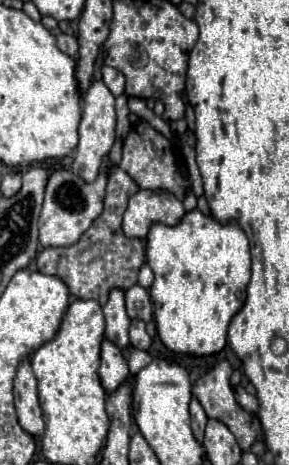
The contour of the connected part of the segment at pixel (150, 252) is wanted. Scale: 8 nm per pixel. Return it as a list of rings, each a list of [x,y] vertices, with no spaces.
[[[199,210],[187,212],[183,216],[183,220],[177,226],[163,226],[163,224],[153,224],[149,234],[147,234],[147,264],[151,266],[153,274],[155,274],[155,282],[149,288],[151,300],[153,300],[153,308],[155,308],[155,324],[157,324],[157,334],[161,338],[161,342],[165,344],[167,350],[175,352],[175,354],[187,354],[187,356],[213,356],[219,354],[225,344],[227,344],[227,328],[233,320],[233,316],[243,308],[245,304],[245,292],[251,280],[251,252],[249,252],[249,240],[245,236],[245,232],[237,226],[237,222],[231,222],[229,226],[221,226],[217,220],[213,220],[211,216],[203,216]]]

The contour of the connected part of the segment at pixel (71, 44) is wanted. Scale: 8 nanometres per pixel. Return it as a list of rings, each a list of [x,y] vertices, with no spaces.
[[[59,34],[59,36],[57,36],[57,46],[59,46],[61,52],[69,54],[71,58],[77,58],[77,54],[79,54],[79,42],[77,42],[75,36]]]

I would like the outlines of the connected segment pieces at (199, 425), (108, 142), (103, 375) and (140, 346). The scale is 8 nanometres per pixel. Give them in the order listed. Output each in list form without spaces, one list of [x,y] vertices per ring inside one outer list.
[[[193,398],[191,400],[191,430],[193,430],[193,436],[197,442],[203,442],[203,432],[205,432],[205,424],[207,424],[207,416],[201,408],[201,404]]]
[[[95,80],[83,94],[83,118],[79,124],[79,144],[75,148],[71,172],[87,182],[93,182],[99,172],[101,158],[111,150],[113,142],[115,142],[115,96],[109,92],[109,88],[105,88],[103,80]]]
[[[107,338],[103,340],[103,346],[101,346],[99,378],[101,378],[101,386],[109,394],[115,392],[129,378],[129,368],[127,368],[127,362],[123,360],[123,356],[121,356],[121,350],[113,342],[109,342]]]
[[[133,320],[133,322],[131,322],[129,340],[131,340],[131,346],[133,346],[133,348],[137,348],[137,350],[149,350],[149,346],[151,346],[151,336],[147,334],[143,320]]]

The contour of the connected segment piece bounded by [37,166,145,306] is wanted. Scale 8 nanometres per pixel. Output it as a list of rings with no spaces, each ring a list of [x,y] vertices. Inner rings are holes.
[[[113,166],[109,174],[103,214],[97,220],[93,220],[91,228],[79,238],[77,244],[69,248],[45,248],[37,256],[37,270],[43,274],[61,278],[69,288],[69,294],[81,300],[95,298],[99,300],[101,306],[105,306],[113,288],[119,288],[125,292],[133,284],[137,284],[139,268],[145,264],[145,246],[143,246],[143,240],[127,238],[121,232],[121,220],[129,204],[129,196],[137,194],[139,190],[141,188],[137,186],[137,182],[125,170],[121,170],[119,166]]]

